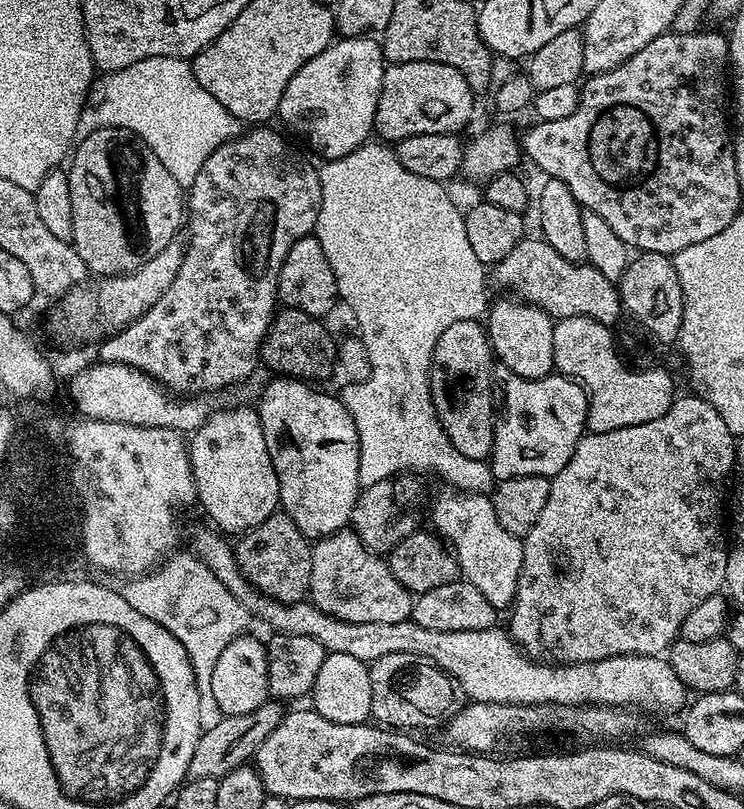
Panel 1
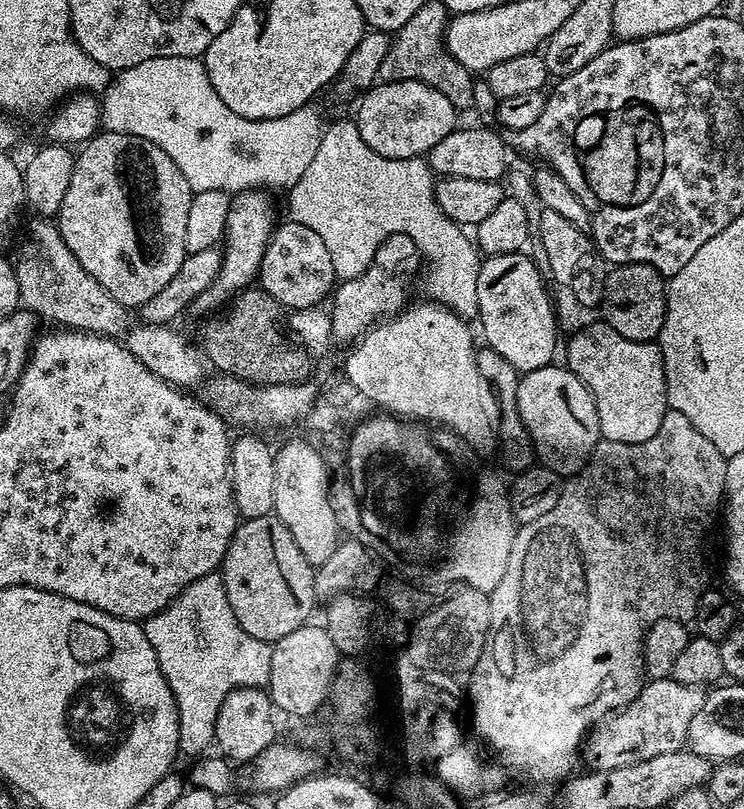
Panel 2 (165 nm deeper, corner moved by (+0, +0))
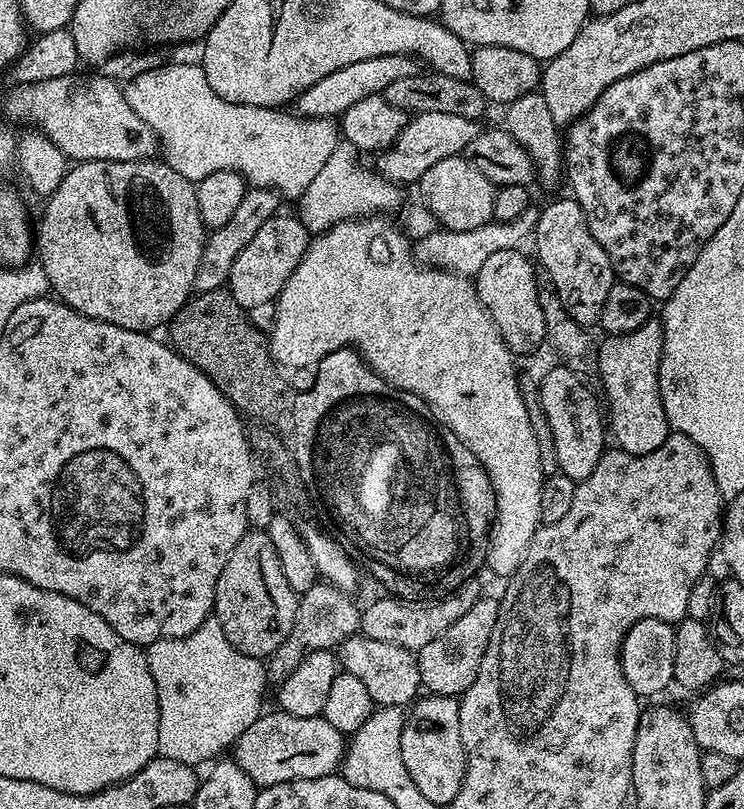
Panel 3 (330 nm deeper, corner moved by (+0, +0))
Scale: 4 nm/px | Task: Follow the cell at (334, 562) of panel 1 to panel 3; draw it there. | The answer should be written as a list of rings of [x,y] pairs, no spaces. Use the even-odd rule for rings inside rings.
[[[363,634],[351,636],[340,643],[338,664],[343,671],[354,674],[354,678],[359,678],[366,685],[366,691],[376,706],[404,708],[417,699],[422,688],[415,652],[390,642],[371,640]]]

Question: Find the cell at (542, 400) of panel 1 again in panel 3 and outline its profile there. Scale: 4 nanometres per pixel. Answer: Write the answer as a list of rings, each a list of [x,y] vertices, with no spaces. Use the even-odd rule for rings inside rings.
[[[556,368],[550,370],[544,380],[538,384],[542,410],[546,414],[546,422],[550,422],[550,434],[554,434],[554,454],[558,454],[556,467],[559,475],[568,476],[577,482],[589,476],[594,470],[594,466],[598,466],[600,455],[606,451],[606,443],[604,444],[604,436],[606,440],[606,420],[602,415],[601,401],[598,399],[598,396],[598,401],[596,401],[595,394],[583,383],[587,384],[570,369]]]

